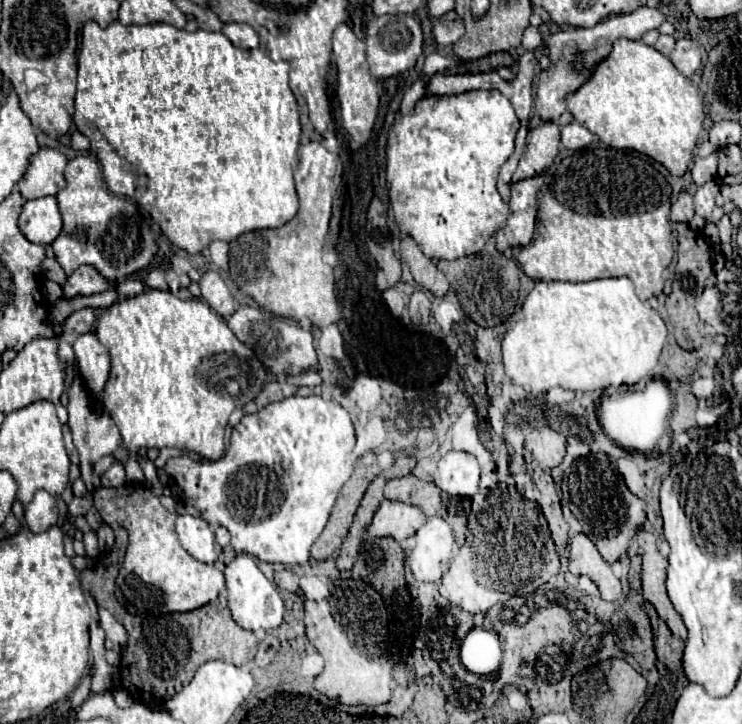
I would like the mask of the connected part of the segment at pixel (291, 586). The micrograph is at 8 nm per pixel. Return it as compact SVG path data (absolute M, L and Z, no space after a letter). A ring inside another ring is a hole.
M279 570L279 572L275 572L275 584L277 584L281 590L289 590L289 592L301 594L299 578L297 578L291 570Z

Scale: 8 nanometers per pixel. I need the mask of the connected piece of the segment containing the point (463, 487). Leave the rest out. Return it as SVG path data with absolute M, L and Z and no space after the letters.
M463 452L441 456L435 484L449 496L471 498L479 490L479 464L475 456Z

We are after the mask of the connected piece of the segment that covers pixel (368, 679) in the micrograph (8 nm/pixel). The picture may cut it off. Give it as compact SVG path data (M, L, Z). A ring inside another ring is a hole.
M305 600L305 626L309 642L319 650L325 658L325 670L315 678L315 688L331 700L341 704L367 704L377 706L391 700L391 664L385 660L371 660L359 654L347 640L345 630L333 620L329 612L329 604L323 602L309 602Z

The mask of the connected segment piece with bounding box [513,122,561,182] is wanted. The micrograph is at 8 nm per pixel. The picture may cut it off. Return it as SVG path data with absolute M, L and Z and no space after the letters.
M545 122L529 130L526 137L525 154L521 156L519 166L513 174L513 182L533 178L545 172L553 164L559 152L559 142L561 142L559 126L553 122Z

